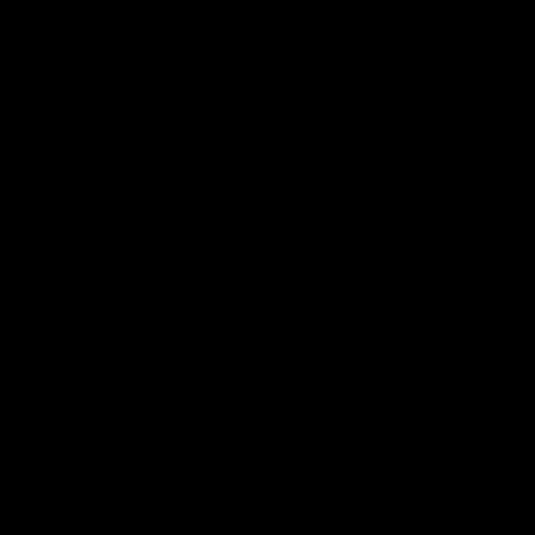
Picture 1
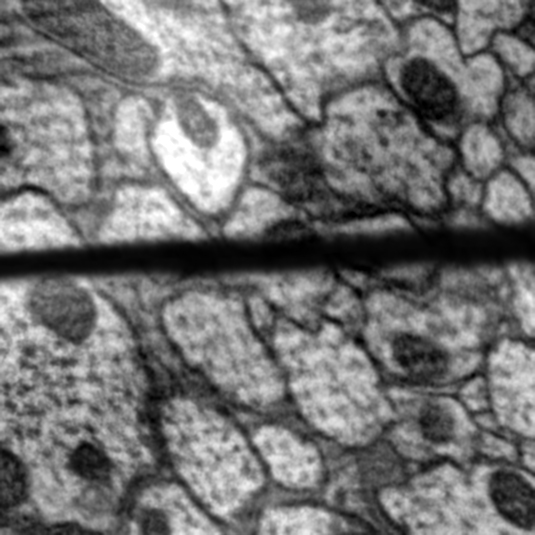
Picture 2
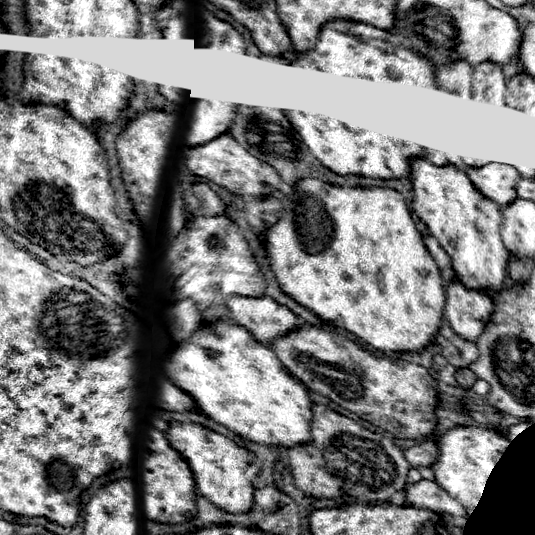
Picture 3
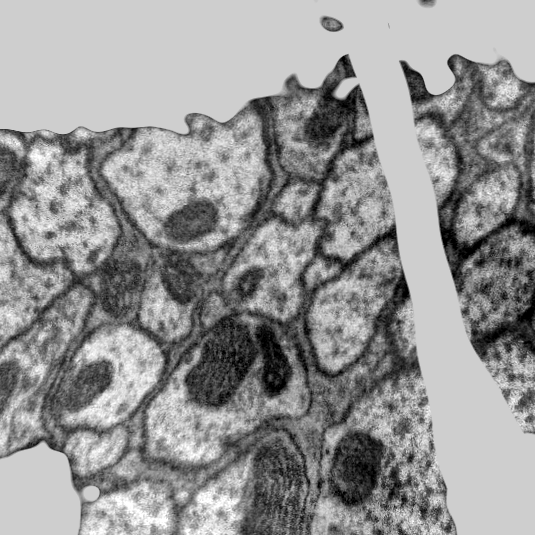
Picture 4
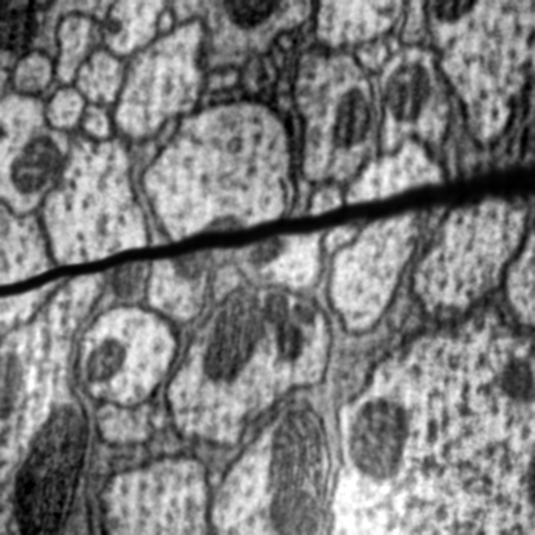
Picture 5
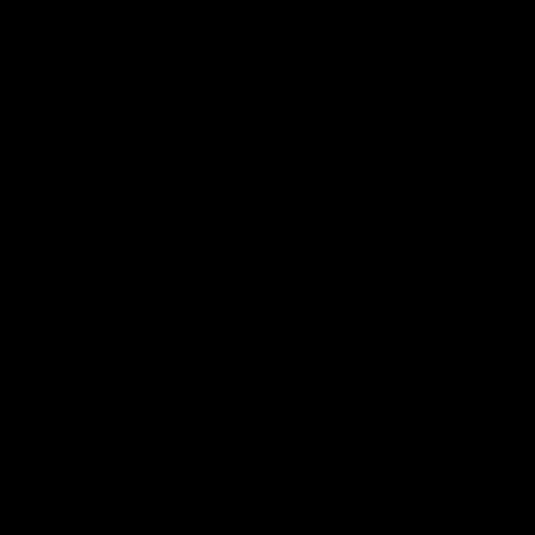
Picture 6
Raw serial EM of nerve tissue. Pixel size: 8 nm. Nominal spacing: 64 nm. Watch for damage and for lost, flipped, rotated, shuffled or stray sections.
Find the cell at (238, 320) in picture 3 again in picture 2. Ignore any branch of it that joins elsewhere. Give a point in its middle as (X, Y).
(343, 305)

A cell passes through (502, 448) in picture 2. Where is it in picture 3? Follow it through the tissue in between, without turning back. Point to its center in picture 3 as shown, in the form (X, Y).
(426, 495)

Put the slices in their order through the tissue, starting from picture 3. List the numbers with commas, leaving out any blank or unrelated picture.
3, 4, 5, 2

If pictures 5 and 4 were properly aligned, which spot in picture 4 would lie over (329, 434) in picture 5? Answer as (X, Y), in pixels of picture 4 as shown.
(312, 457)

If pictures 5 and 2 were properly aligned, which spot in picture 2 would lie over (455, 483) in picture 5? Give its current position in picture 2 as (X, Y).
(7, 371)

